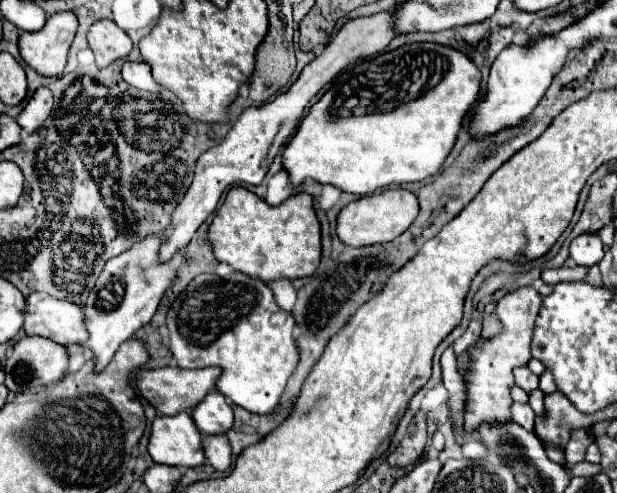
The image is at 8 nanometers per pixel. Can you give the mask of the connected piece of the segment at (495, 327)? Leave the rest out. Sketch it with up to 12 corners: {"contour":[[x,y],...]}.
{"contour":[[480,312],[483,326],[480,339],[497,335],[502,325],[495,316]]}

